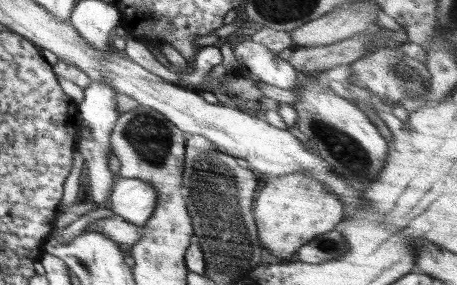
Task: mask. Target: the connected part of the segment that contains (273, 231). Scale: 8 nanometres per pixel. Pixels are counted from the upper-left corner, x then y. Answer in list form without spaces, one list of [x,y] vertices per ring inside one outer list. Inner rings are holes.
[[[306,172],[270,176],[258,191],[253,203],[253,216],[261,247],[281,261],[295,259],[296,250],[317,235],[332,231],[343,221],[344,205],[318,178]]]

